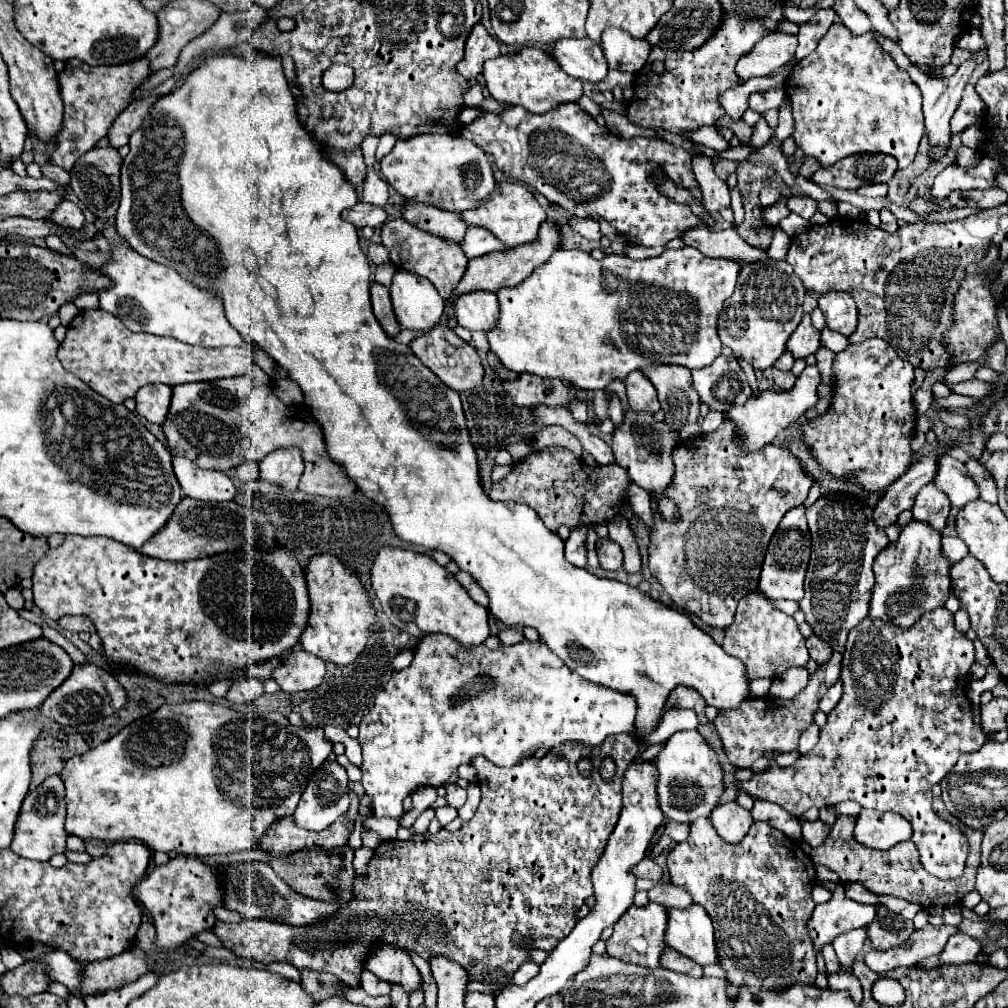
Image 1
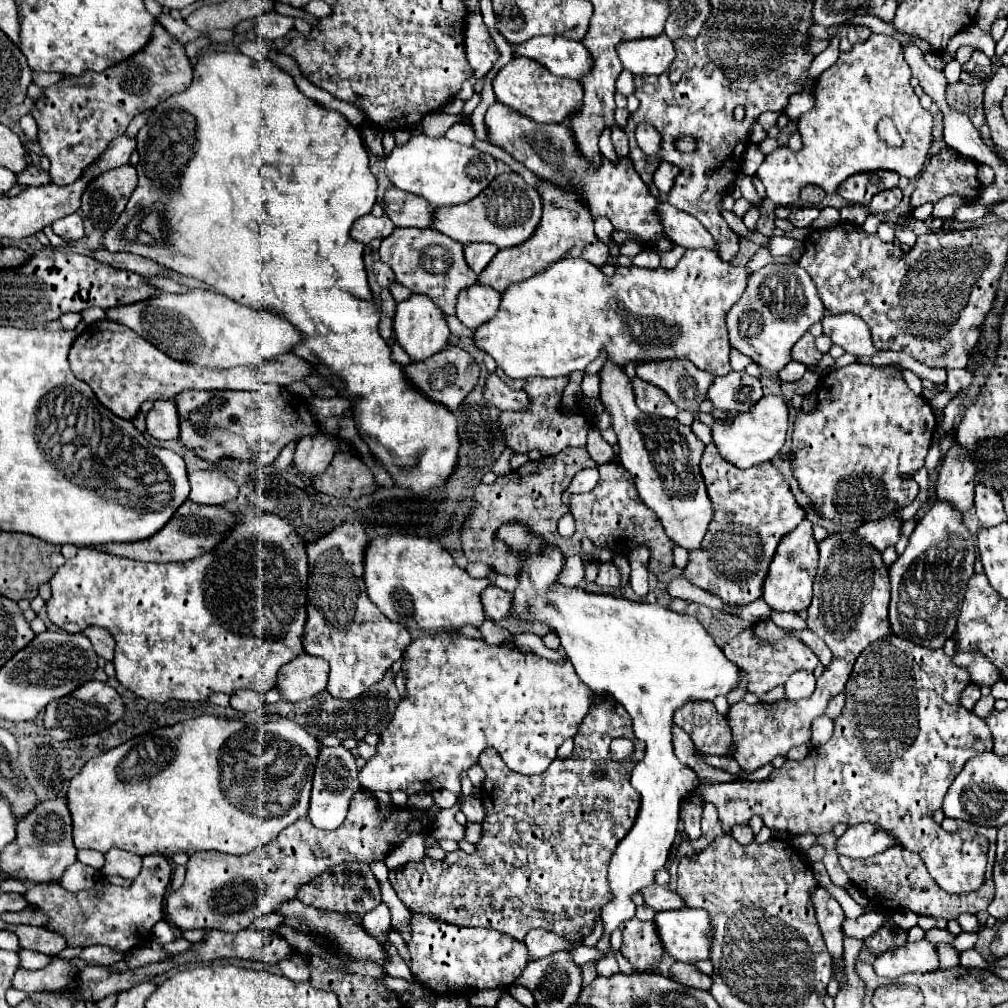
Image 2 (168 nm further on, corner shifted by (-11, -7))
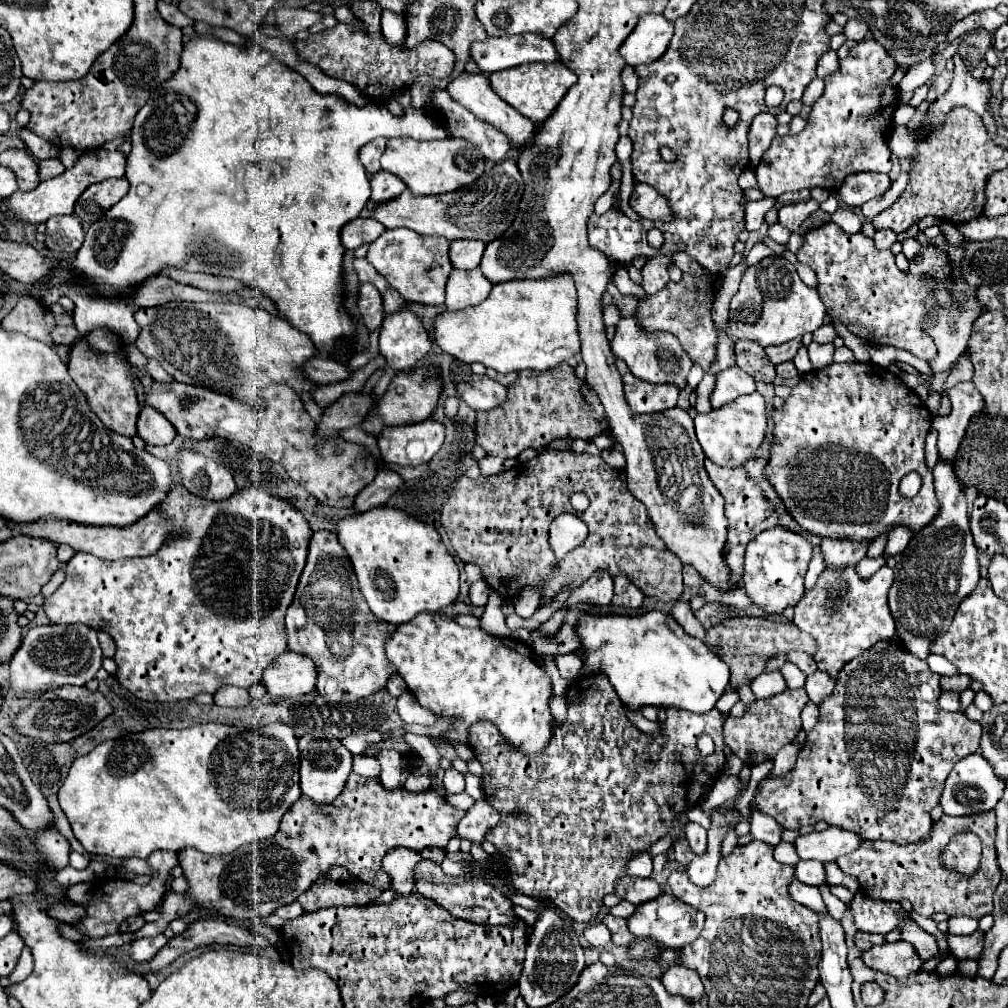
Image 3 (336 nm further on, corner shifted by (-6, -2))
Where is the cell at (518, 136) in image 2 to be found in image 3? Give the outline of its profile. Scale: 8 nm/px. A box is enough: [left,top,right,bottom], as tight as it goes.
[447,73,535,149]

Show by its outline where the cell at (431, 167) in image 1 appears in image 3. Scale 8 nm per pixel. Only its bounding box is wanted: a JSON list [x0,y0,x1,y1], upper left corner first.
[381,137,485,195]

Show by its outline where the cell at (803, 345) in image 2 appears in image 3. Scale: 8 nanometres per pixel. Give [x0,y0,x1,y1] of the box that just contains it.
[765,339,801,365]

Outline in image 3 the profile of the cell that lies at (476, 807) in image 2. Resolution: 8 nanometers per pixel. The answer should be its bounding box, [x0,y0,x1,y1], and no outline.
[457,801,499,843]

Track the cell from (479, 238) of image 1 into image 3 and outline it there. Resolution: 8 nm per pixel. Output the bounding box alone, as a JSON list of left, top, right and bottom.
[449,241,485,269]

